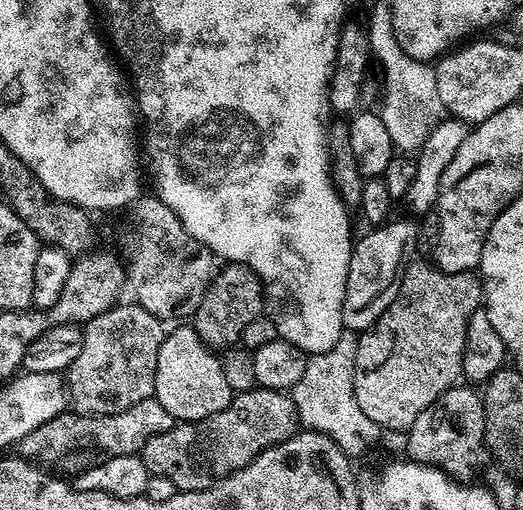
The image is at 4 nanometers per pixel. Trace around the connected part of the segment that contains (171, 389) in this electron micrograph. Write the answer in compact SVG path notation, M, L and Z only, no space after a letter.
M194 334L183 337L168 335L157 354L153 398L161 402L165 410L169 410L169 414L176 422L190 422L209 418L225 410L225 406L231 404L233 393L229 382L225 382L222 359L198 336Z

